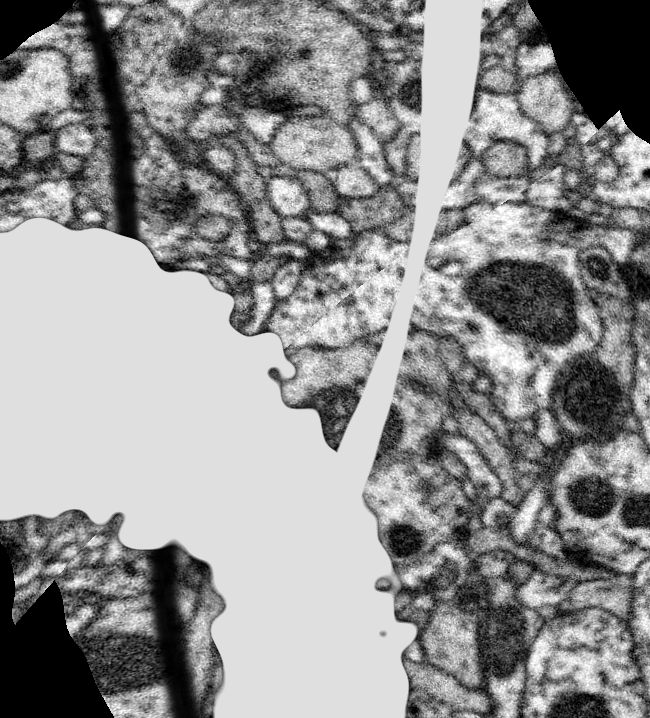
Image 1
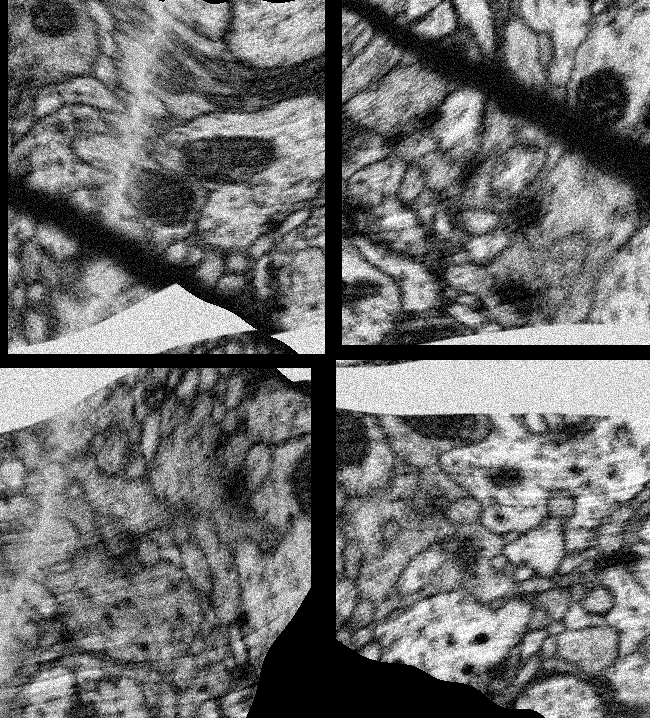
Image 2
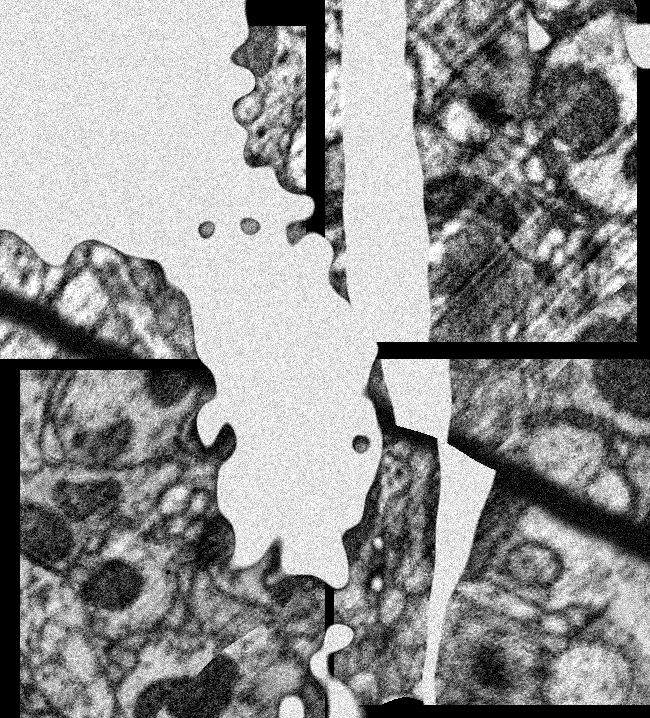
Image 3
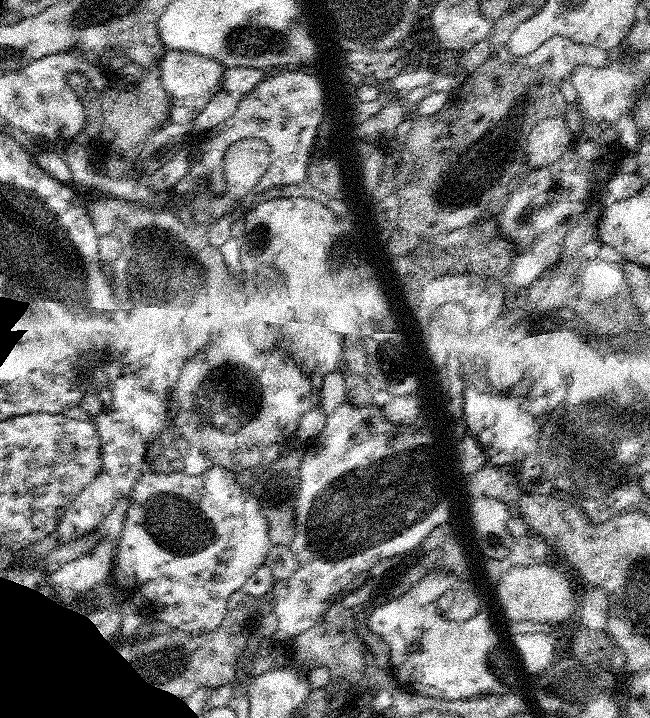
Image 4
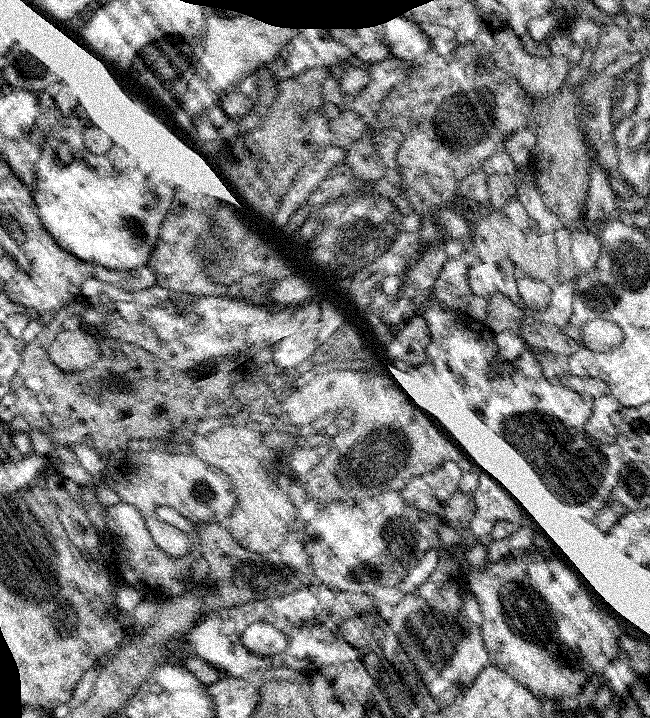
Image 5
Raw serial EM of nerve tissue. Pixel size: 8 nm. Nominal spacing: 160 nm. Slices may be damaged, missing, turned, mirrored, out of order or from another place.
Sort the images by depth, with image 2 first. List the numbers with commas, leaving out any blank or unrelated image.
2, 1, 5, 4, 3

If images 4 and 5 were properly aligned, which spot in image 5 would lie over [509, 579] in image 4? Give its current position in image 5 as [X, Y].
[526, 260]

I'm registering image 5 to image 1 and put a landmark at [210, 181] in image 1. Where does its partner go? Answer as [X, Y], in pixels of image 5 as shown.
[406, 222]

